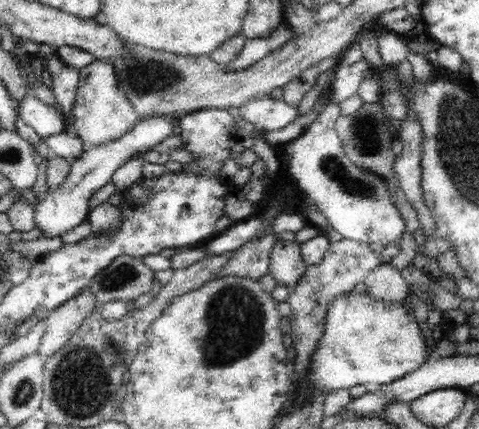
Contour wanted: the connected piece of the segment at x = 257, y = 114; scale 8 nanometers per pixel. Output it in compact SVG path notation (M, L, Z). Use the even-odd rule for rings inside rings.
M269 94L251 98L239 109L243 120L251 122L257 131L263 133L281 130L300 115L297 107L287 105L283 98L273 99Z

